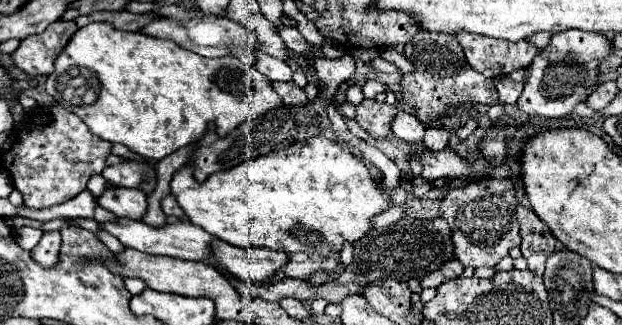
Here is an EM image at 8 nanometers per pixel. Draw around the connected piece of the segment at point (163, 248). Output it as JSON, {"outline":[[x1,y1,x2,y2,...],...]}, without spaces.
{"outline":[[118,218,116,222,102,222,102,230,108,234,116,236,124,246,140,250,144,254,154,254,154,256,172,256,172,258,182,258,182,260,208,260,210,256,210,242,214,236,210,236,204,228,192,224,192,222,176,222,176,224,164,224,160,228,154,228,142,220,126,220]]}

